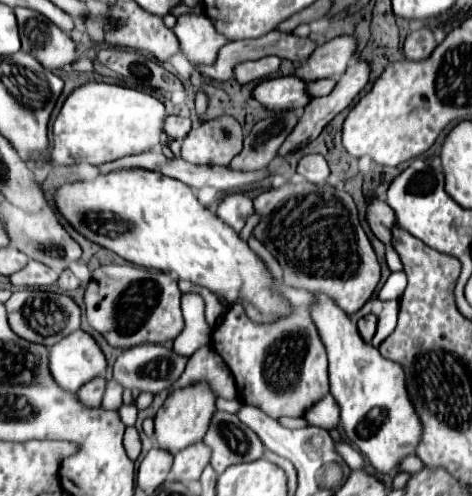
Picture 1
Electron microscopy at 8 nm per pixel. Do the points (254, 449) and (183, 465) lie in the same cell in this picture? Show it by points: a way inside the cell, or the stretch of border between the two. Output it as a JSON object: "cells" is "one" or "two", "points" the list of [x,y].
{"cells":"two","points":[[203,440],[209,447],[212,447],[210,466]]}

